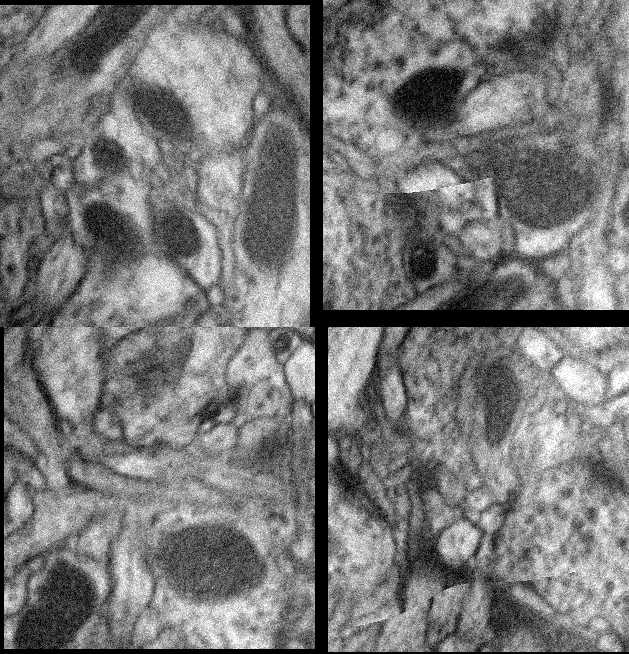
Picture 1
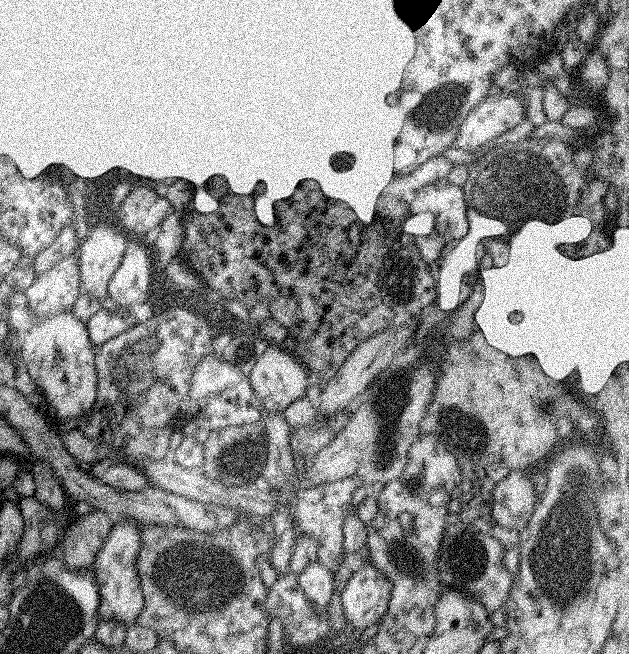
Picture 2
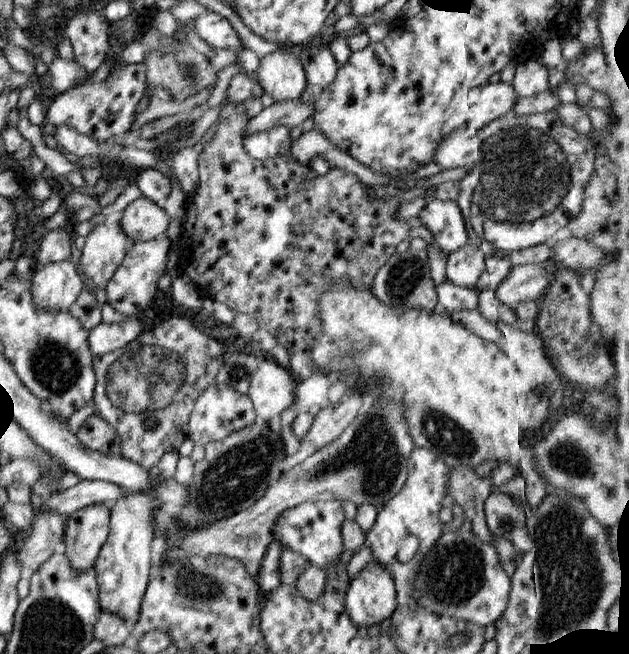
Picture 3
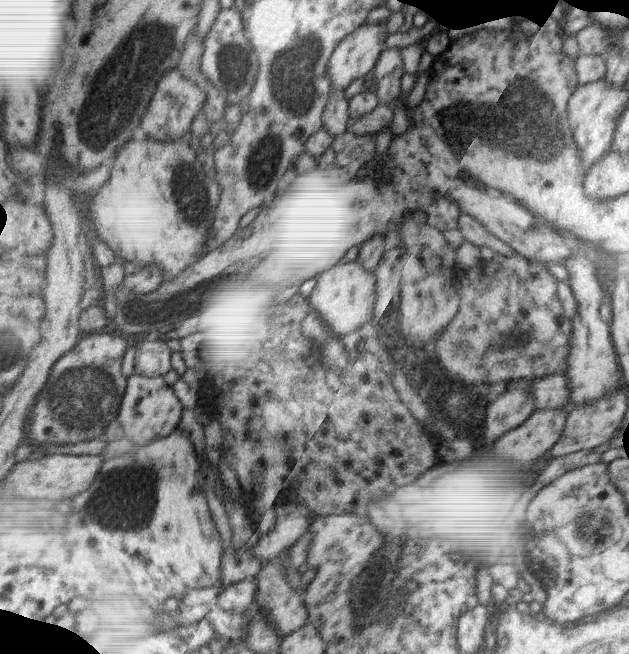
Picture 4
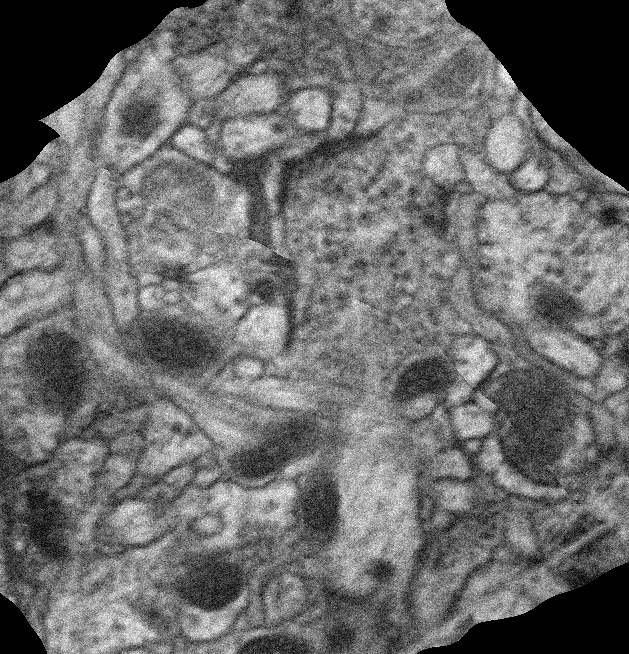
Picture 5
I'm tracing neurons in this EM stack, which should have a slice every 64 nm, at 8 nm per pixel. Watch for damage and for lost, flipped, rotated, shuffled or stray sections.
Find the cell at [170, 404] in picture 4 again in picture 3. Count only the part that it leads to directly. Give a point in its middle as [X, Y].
[444, 219]

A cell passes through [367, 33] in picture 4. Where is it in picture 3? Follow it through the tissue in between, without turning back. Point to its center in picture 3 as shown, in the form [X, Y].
[371, 599]

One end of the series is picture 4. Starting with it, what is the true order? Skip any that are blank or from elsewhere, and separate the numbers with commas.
4, 1, 2, 5, 3

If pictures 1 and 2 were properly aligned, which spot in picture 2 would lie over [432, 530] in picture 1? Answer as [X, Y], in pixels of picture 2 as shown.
[116, 198]

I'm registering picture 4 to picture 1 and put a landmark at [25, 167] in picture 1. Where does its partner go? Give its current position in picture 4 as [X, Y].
[344, 163]

